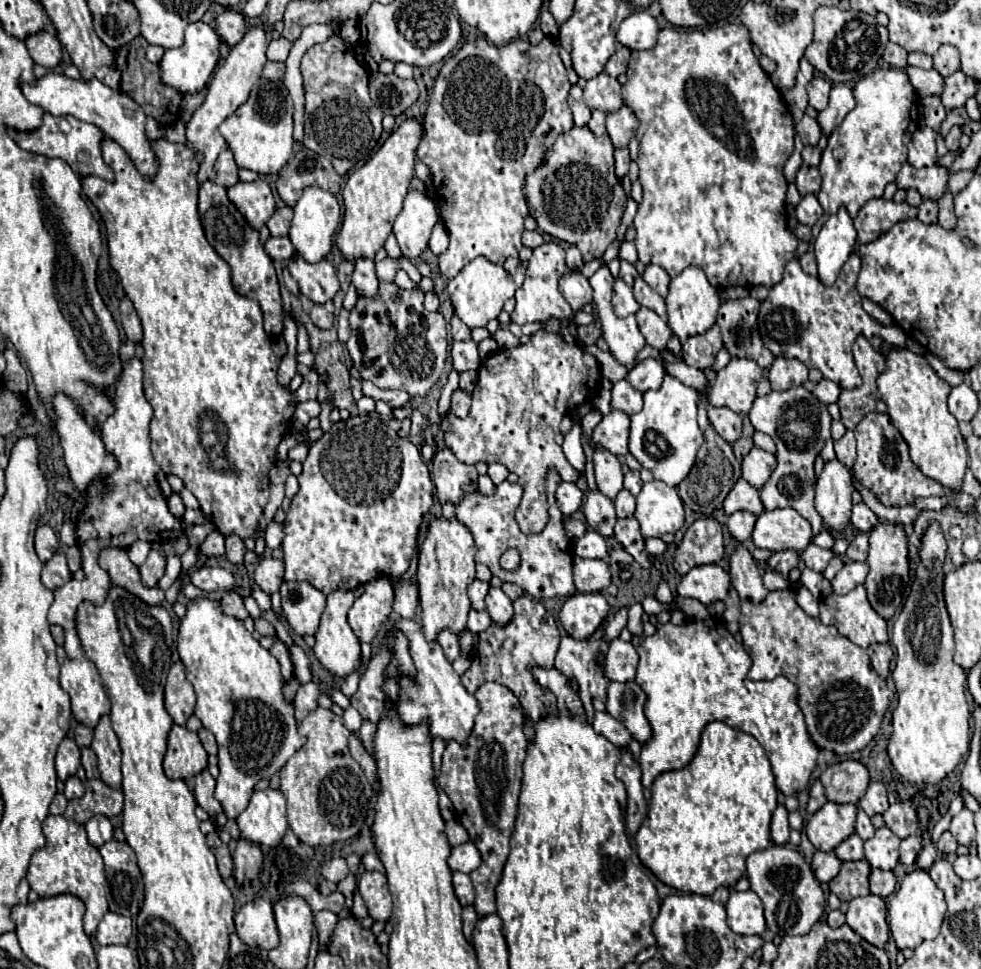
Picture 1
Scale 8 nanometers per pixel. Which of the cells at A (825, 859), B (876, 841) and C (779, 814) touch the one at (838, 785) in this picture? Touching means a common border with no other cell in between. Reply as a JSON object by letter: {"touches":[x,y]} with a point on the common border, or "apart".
{"A":"apart","B":"apart","C":"apart"}

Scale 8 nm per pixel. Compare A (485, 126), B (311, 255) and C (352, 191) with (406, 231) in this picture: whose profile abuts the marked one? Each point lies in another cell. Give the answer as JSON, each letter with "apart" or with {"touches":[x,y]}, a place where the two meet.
{"A":{"touches":[436,206]},"B":"apart","C":{"touches":[400,211]}}

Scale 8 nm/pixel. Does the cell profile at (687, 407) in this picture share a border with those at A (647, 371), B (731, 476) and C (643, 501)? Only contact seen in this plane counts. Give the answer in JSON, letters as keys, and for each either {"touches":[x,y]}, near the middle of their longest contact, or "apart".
{"A":{"touches":[657,388]},"B":{"touches":[700,445]},"C":{"touches":[665,483]}}

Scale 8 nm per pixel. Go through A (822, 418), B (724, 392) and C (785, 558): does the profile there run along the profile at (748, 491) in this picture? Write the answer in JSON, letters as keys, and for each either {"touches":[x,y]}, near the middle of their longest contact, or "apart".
{"A":{"touches":[760,499]},"B":"apart","C":"apart"}

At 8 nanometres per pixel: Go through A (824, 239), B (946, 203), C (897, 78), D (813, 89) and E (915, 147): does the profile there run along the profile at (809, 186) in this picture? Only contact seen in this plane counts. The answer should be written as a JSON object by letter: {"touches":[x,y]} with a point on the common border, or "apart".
{"A":"apart","B":"apart","C":{"touches":[821,179]},"D":"apart","E":"apart"}

